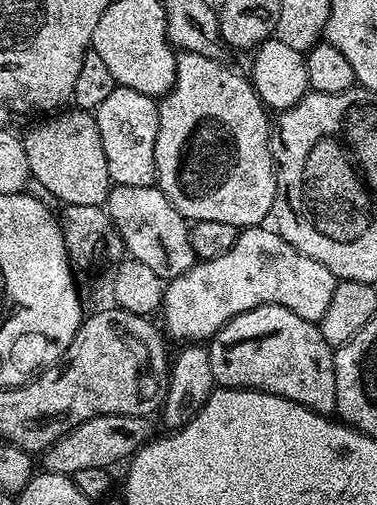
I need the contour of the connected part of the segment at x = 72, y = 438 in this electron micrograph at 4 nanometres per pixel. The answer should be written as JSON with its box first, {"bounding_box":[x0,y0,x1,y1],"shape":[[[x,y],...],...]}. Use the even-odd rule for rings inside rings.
{"bounding_box":[40,414,151,476],"shape":[[[109,414],[96,416],[92,420],[84,420],[72,432],[68,432],[56,444],[52,444],[41,455],[40,466],[48,473],[60,473],[73,476],[84,468],[100,468],[109,471],[110,466],[117,462],[125,463],[135,457],[146,443],[151,441],[151,419],[146,416],[132,416],[131,414]]]}

